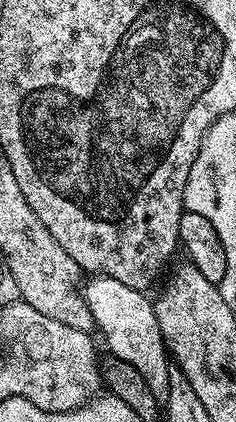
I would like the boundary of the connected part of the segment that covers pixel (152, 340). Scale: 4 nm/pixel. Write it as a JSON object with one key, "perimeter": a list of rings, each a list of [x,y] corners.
{"perimeter":[[[103,276],[89,277],[83,283],[82,293],[92,313],[95,329],[100,329],[108,345],[107,353],[111,357],[126,360],[126,364],[134,364],[134,368],[142,372],[146,384],[150,384],[150,392],[154,392],[156,398],[164,399],[170,388],[170,351],[164,345],[164,337],[156,319],[156,307],[148,298],[149,295],[143,290],[126,288],[122,280]]]}

